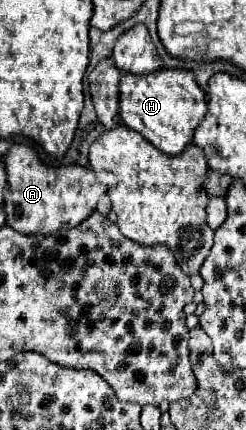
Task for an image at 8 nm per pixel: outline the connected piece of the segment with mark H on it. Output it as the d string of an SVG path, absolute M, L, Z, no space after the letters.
M161 69L153 75L125 75L119 79L119 119L139 131L167 155L179 155L193 141L193 131L205 117L205 91L187 69Z

